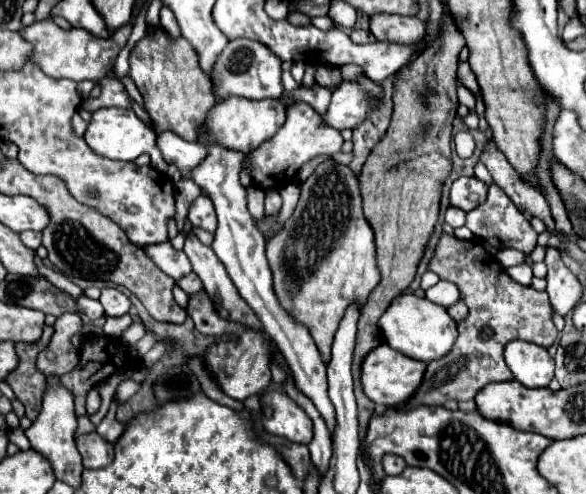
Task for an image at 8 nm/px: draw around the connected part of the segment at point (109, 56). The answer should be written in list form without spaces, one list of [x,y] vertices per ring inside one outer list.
[[[43,20],[43,22],[35,22],[31,26],[25,26],[19,30],[19,34],[29,40],[29,44],[33,46],[31,50],[31,62],[37,64],[47,76],[51,78],[69,78],[75,82],[81,80],[99,80],[103,76],[109,74],[109,70],[115,64],[117,54],[121,52],[121,48],[125,46],[129,34],[131,34],[131,26],[125,24],[121,26],[115,36],[111,40],[99,40],[97,36],[91,36],[91,32],[87,30],[63,30],[59,28],[53,20]]]

